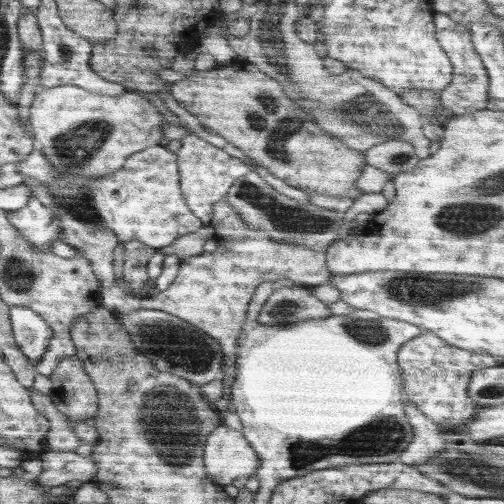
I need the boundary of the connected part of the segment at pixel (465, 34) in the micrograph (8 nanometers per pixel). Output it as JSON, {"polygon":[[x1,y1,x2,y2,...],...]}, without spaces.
{"polygon":[[440,12,434,14,435,37,444,52,450,59,453,67,452,80,440,93,440,103,448,111,448,118,460,115,468,115,478,110,486,109,489,94,489,74,483,66,481,56,476,52,472,42,472,34,464,24,456,22,448,15]]}

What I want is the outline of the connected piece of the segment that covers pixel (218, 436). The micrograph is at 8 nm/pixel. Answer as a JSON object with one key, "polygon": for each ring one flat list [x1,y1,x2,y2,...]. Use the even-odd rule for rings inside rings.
{"polygon":[[218,425,212,434,208,436,203,450,204,464,206,464,206,475,208,479,217,485,224,486,232,484,232,481,244,476,248,478,258,473,258,456,254,448,248,444,241,431,231,429,227,425]]}

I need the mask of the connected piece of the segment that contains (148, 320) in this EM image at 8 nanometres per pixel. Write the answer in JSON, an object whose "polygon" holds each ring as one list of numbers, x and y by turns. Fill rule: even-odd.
{"polygon":[[140,309,121,313,117,322,130,335,134,348,154,364,160,372,170,372,196,386,208,384,219,378,224,354,220,344,192,324,160,310]]}

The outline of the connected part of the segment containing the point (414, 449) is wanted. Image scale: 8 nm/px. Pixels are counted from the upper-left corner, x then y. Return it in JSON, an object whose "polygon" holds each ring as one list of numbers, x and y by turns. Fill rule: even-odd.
{"polygon":[[408,402,403,403,406,406,406,414,408,414,408,422,414,429,414,438,404,454,400,454,400,462,404,462,407,465,422,464,422,462,428,462,432,460,434,456,438,456,440,452,448,450,448,444,440,428,434,424,433,420,430,420,428,416,422,416,422,412,418,408,414,408,414,404]]}

